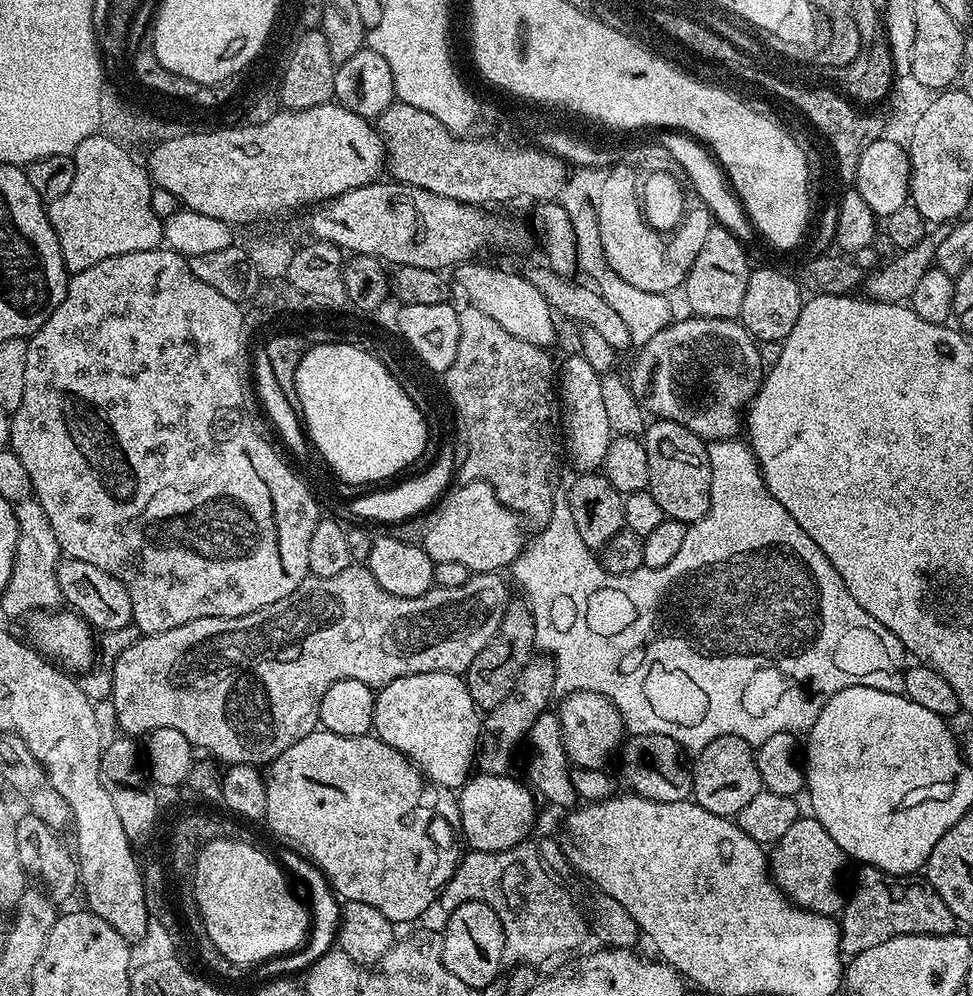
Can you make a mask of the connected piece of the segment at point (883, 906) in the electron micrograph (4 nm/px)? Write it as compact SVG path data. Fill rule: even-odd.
M871 866L859 870L856 885L852 893L847 893L838 916L840 951L845 957L862 954L862 950L870 950L870 946L878 946L878 942L890 942L895 936L950 936L957 931L956 915L923 879L889 876Z

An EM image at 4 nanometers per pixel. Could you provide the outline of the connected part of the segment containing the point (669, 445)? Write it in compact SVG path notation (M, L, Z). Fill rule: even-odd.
M656 418L645 427L642 443L646 450L646 463L650 465L646 490L654 498L654 502L662 506L665 517L682 522L685 526L701 520L710 510L712 485L706 441L678 422Z

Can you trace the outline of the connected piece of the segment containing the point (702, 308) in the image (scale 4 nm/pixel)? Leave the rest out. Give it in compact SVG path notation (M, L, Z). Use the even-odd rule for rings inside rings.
M714 226L710 234L706 234L706 242L702 242L702 250L698 250L698 258L694 258L694 266L690 266L690 274L682 285L684 300L689 308L687 311L691 315L719 320L739 317L746 295L746 282L753 269L753 265L748 264L744 248L741 240L723 226Z

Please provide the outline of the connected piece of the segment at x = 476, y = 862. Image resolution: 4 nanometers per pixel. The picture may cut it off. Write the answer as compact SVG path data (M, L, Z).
M532 842L515 844L501 852L469 851L456 865L454 874L444 884L438 897L438 908L444 914L453 912L466 902L482 902L498 914L498 922L502 922L504 931L504 964L531 964L540 966L543 960L556 956L559 952L572 952L584 939L590 936L590 924L582 913L576 909L572 896L544 869L544 860Z

